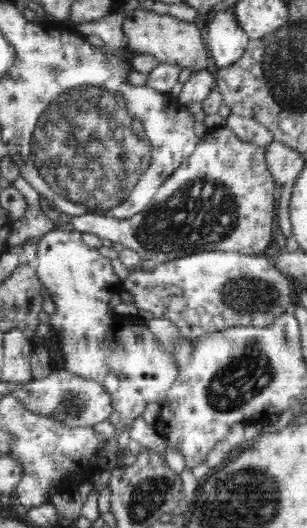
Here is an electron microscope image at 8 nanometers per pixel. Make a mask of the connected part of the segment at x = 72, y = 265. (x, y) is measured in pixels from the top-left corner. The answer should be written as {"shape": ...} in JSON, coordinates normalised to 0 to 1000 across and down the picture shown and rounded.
{"shape":[[[195,428],[147,441],[127,451],[111,502],[121,527],[134,530],[134,538],[147,542],[182,580],[179,593],[163,597],[166,608],[140,610],[124,621],[111,657],[130,653],[153,657],[173,705],[225,703],[336,729],[368,758],[368,782],[352,795],[371,803],[375,830],[384,831],[397,816],[430,805],[436,794],[466,782],[485,763],[495,759],[524,763],[544,748],[557,727],[583,714],[573,680],[564,669],[544,669],[531,661],[453,597],[394,598],[375,589],[368,593],[352,589],[362,581],[362,561],[378,551],[368,540],[394,538],[394,532],[362,504],[362,492],[345,489],[326,472],[277,464],[261,438]]]}

